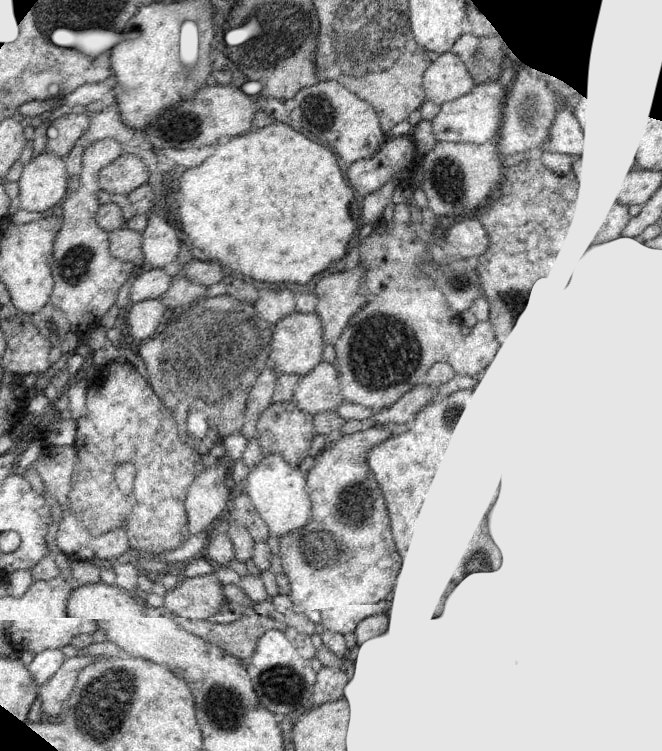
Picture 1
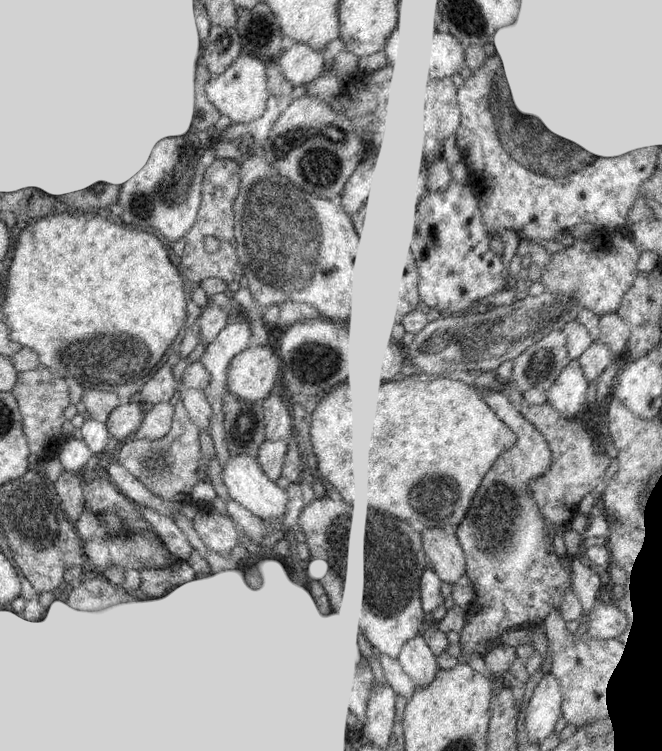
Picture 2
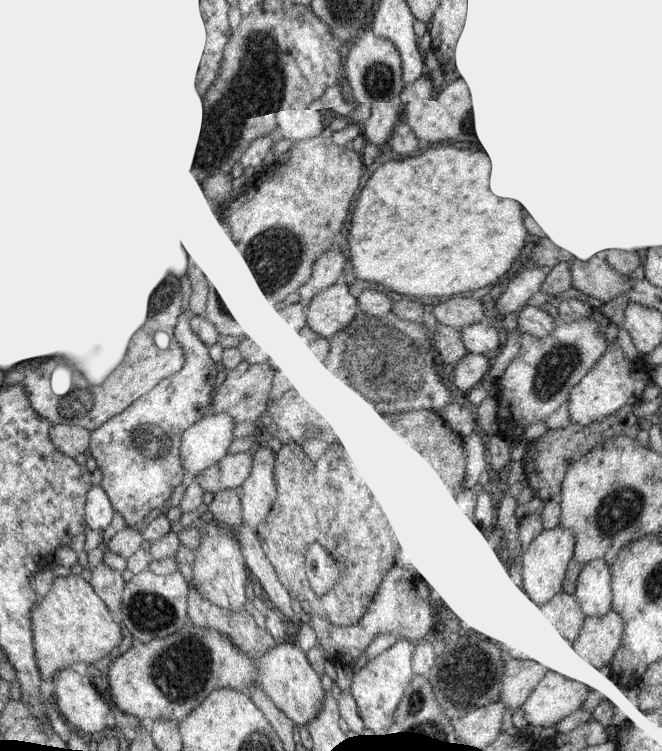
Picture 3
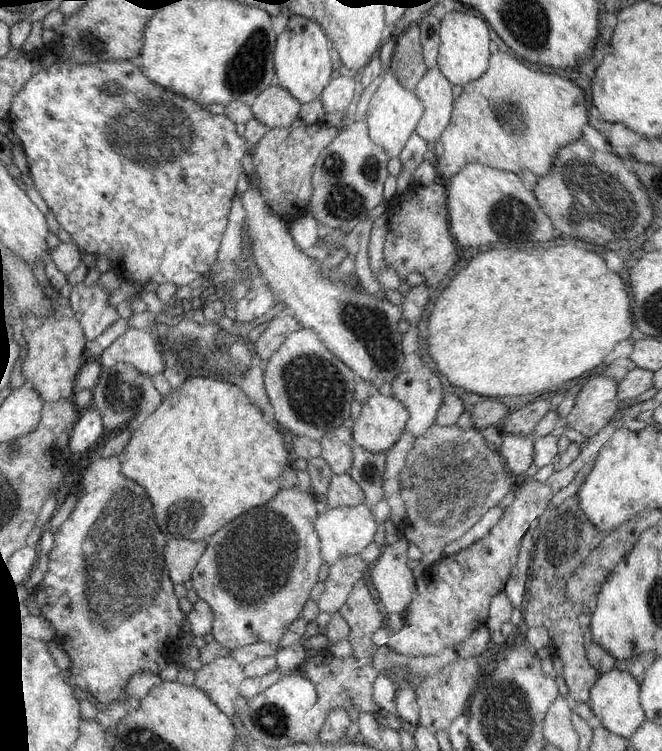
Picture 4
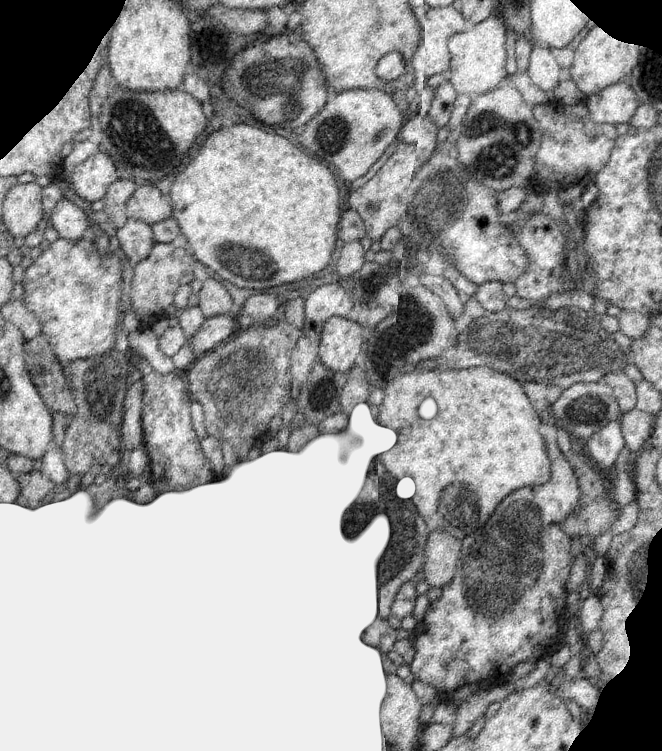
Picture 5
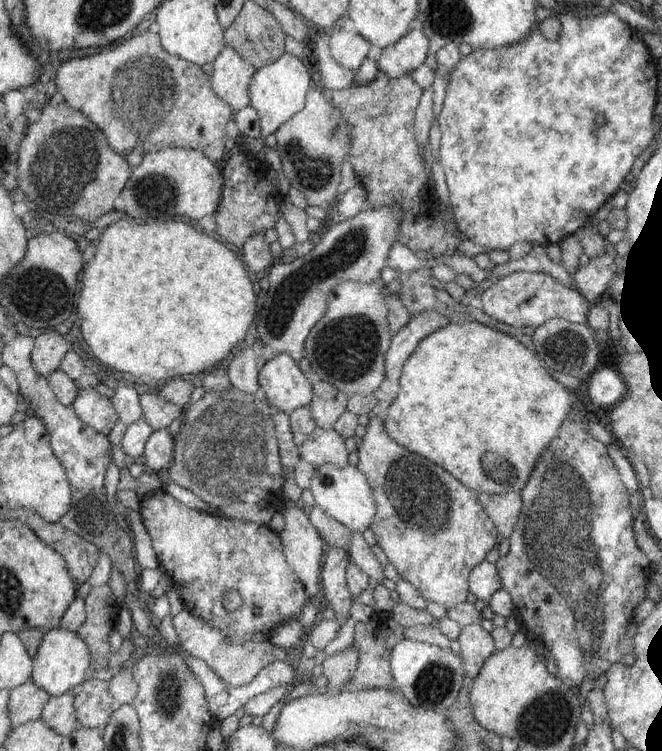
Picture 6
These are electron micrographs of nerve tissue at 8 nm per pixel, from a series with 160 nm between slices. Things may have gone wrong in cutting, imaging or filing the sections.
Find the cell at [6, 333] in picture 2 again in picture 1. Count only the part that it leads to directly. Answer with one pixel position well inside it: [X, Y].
[123, 176]

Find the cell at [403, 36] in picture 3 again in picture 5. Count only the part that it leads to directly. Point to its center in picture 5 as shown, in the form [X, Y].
[478, 59]

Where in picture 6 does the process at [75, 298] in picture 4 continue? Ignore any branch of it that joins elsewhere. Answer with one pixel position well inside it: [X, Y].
[592, 281]

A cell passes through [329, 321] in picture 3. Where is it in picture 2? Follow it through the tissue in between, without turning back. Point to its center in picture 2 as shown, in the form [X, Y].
[252, 375]

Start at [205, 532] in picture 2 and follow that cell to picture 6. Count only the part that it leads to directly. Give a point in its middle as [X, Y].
[303, 546]

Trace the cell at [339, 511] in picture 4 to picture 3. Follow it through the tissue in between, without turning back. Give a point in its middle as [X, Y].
[203, 444]

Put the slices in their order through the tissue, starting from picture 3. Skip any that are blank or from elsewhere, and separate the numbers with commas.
3, 1, 6, 4, 5, 2

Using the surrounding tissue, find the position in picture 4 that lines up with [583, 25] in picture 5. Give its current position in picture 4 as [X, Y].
[331, 40]

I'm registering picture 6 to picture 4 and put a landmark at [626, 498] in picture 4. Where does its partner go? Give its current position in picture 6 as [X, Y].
[34, 493]

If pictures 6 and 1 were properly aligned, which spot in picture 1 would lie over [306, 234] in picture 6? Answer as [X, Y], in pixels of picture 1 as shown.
[417, 238]

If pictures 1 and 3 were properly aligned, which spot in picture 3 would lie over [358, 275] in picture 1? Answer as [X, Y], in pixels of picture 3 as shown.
[335, 223]

